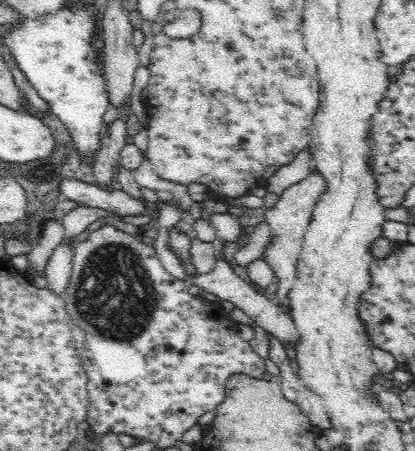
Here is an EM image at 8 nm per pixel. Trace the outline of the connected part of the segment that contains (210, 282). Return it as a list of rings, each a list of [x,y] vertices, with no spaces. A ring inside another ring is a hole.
[[[221,256],[218,260],[219,262],[217,262],[217,266],[215,266],[213,272],[209,272],[209,274],[196,274],[193,275],[193,277],[189,276],[185,282],[187,282],[188,285],[198,286],[199,289],[203,289],[203,291],[219,298],[221,301],[227,301],[233,304],[234,307],[243,310],[247,316],[252,318],[258,327],[267,331],[267,333],[277,338],[280,342],[283,342],[283,344],[293,346],[293,344],[299,340],[299,331],[297,331],[297,327],[295,327],[295,323],[287,312],[287,309],[283,306],[277,306],[255,287],[251,286],[251,284],[247,284],[247,282],[235,272],[235,265],[231,259]]]

